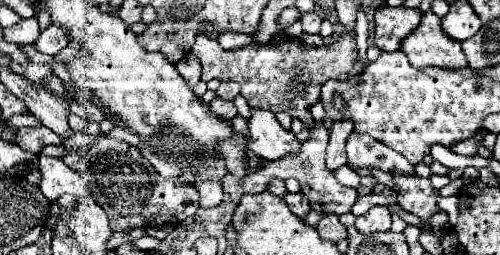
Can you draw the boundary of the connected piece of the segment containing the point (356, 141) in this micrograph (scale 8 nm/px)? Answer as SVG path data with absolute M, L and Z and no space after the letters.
M352 132L346 144L348 164L354 168L380 168L384 172L398 172L398 174L414 174L414 166L398 154L396 150L388 148L386 144L372 140L372 136Z

